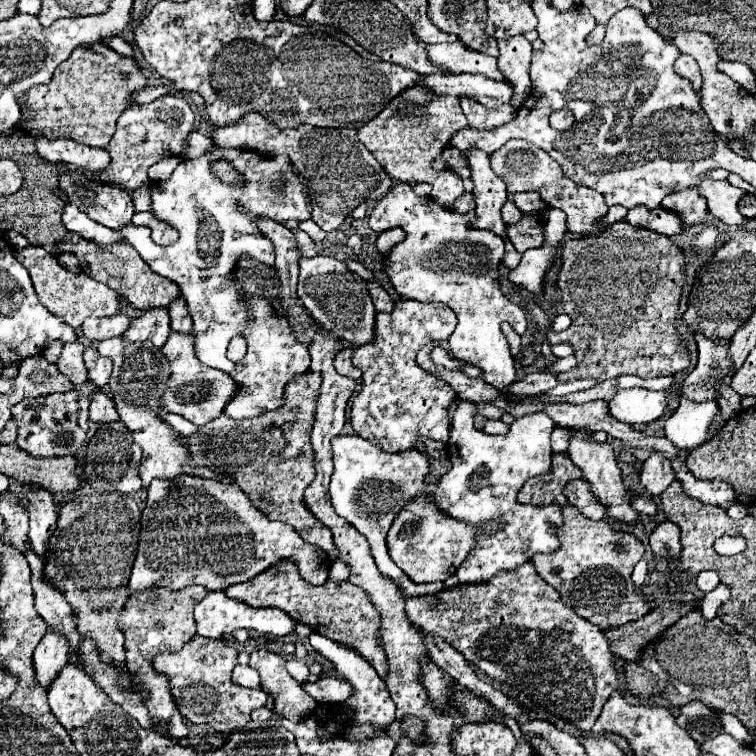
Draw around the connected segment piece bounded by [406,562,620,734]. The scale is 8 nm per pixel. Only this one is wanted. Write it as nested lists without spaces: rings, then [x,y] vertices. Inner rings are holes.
[[[532,562],[514,568],[514,572],[496,572],[496,576],[484,584],[458,584],[432,596],[412,596],[406,600],[406,614],[408,620],[420,626],[426,634],[444,638],[492,682],[518,688],[536,708],[574,724],[580,734],[592,730],[604,702],[620,684],[616,656],[612,656],[604,630],[576,616],[576,612],[562,602],[560,594],[540,580]]]

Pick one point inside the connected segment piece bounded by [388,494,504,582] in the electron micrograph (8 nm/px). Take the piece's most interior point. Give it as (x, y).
(428, 546)

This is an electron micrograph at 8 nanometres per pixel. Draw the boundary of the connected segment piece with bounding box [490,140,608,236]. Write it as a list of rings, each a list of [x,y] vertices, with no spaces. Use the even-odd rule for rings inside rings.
[[[510,140],[502,148],[498,148],[492,156],[492,170],[506,182],[506,190],[510,194],[536,190],[540,192],[542,200],[548,202],[552,208],[560,208],[566,214],[566,226],[570,232],[580,236],[596,236],[604,230],[604,226],[596,226],[596,220],[608,212],[604,196],[594,192],[586,186],[578,186],[568,180],[560,168],[544,150],[524,142],[524,140]]]

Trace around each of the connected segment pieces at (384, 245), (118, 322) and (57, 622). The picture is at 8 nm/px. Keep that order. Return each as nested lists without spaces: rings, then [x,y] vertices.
[[[394,228],[379,234],[376,240],[376,247],[382,256],[388,256],[388,252],[400,242],[404,240],[404,232],[400,228]]]
[[[116,314],[116,316],[102,316],[102,318],[88,318],[82,324],[82,332],[86,338],[92,342],[100,342],[112,336],[122,336],[128,328],[130,320],[126,314]]]
[[[26,548],[24,556],[32,568],[32,588],[36,596],[38,614],[70,640],[70,662],[80,664],[76,658],[76,650],[82,638],[78,636],[76,626],[70,620],[70,612],[72,612],[70,604],[64,600],[62,592],[58,592],[58,588],[52,582],[44,580],[44,564],[40,556],[32,552],[32,548]]]

